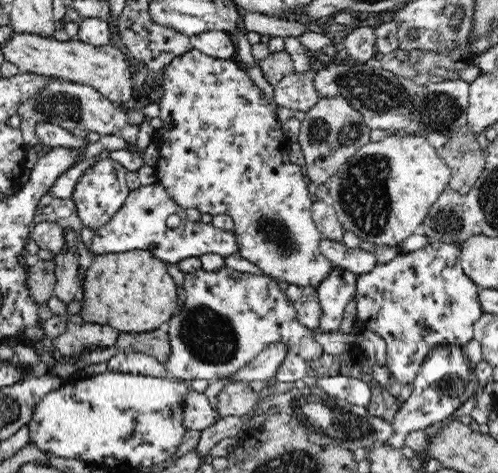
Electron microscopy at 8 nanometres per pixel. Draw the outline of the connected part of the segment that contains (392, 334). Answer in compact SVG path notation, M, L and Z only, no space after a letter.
M430 243L414 252L398 254L387 263L357 278L356 334L372 331L385 341L385 362L404 385L412 384L426 354L441 345L466 347L473 339L473 326L482 316L479 287L464 272L461 246Z

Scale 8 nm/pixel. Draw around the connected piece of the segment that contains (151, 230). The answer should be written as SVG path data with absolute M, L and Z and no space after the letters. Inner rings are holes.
M156 182L148 186L142 185L129 192L122 209L104 226L95 230L89 250L95 255L149 250L165 263L177 264L185 258L201 257L203 254L230 256L238 252L238 245L232 231L222 230L211 222L188 219L185 208L174 202L164 186ZM171 214L176 214L180 218L180 223L174 228L166 226L166 218Z

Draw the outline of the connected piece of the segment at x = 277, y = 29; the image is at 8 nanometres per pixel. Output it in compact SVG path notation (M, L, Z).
M243 11L241 18L247 32L256 32L260 36L298 37L307 30L306 25L296 19L290 20L248 11Z

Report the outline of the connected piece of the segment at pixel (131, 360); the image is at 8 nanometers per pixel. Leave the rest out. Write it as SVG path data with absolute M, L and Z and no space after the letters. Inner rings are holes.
M116 353L107 360L108 371L142 374L154 377L168 377L169 372L164 362L142 353Z

